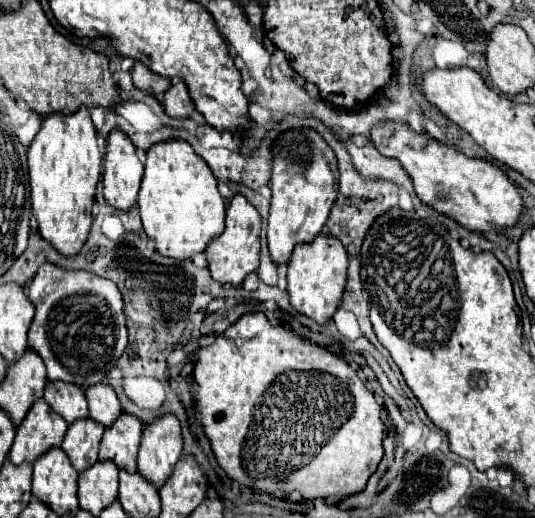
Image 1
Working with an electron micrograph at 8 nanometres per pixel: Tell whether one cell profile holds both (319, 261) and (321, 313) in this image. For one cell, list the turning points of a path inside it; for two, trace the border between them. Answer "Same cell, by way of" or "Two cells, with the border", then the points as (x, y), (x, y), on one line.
Same cell, by way of (307, 286)

